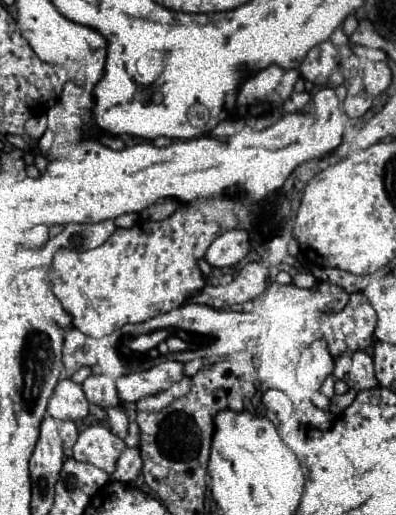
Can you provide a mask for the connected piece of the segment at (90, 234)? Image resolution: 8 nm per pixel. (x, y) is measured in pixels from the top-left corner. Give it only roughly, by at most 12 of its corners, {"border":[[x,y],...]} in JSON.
{"border":[[111,219],[65,225],[41,249],[45,265],[59,247],[95,249],[115,233]]}

